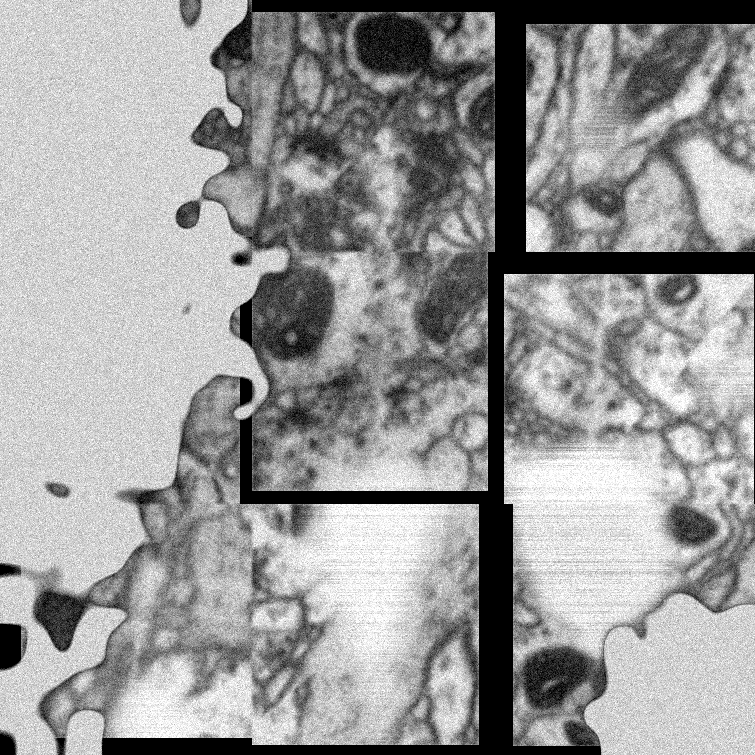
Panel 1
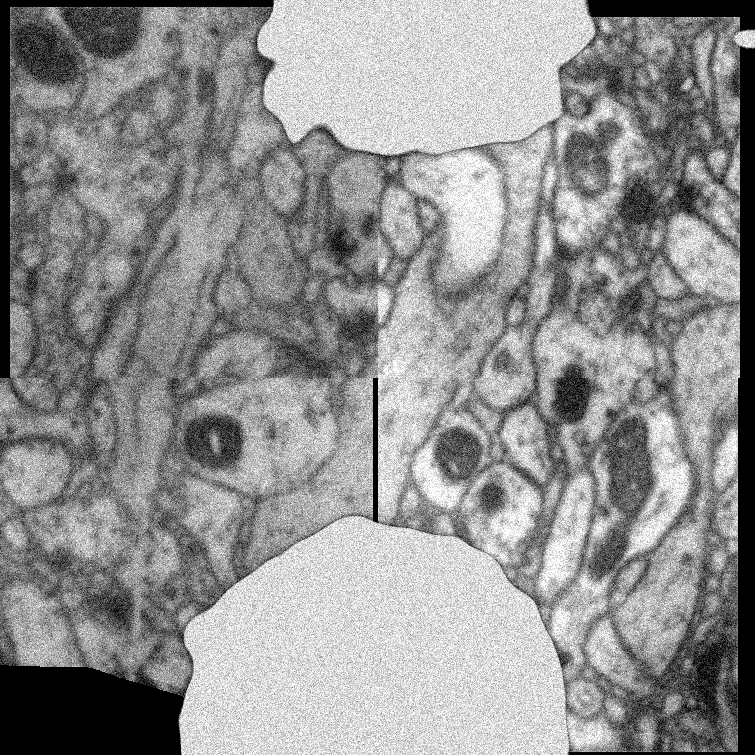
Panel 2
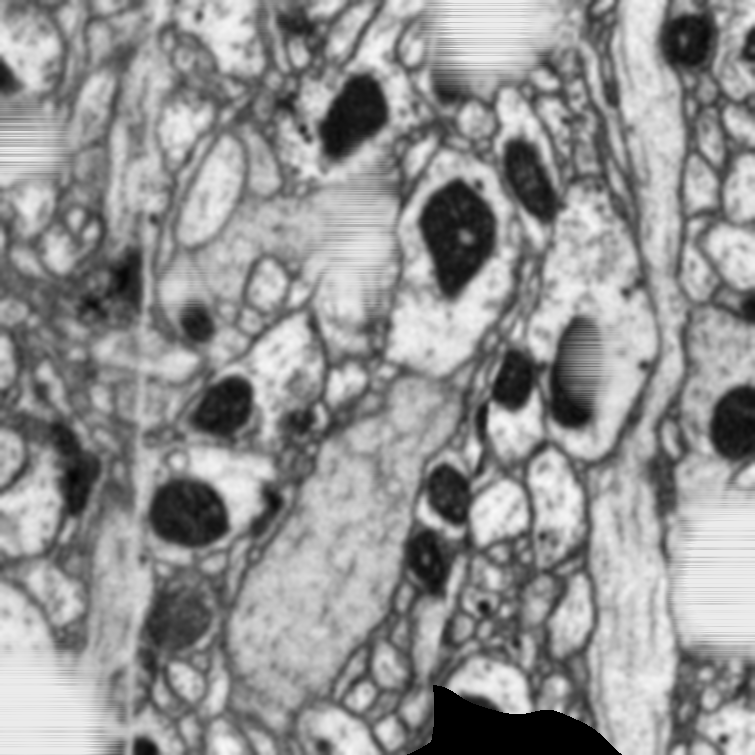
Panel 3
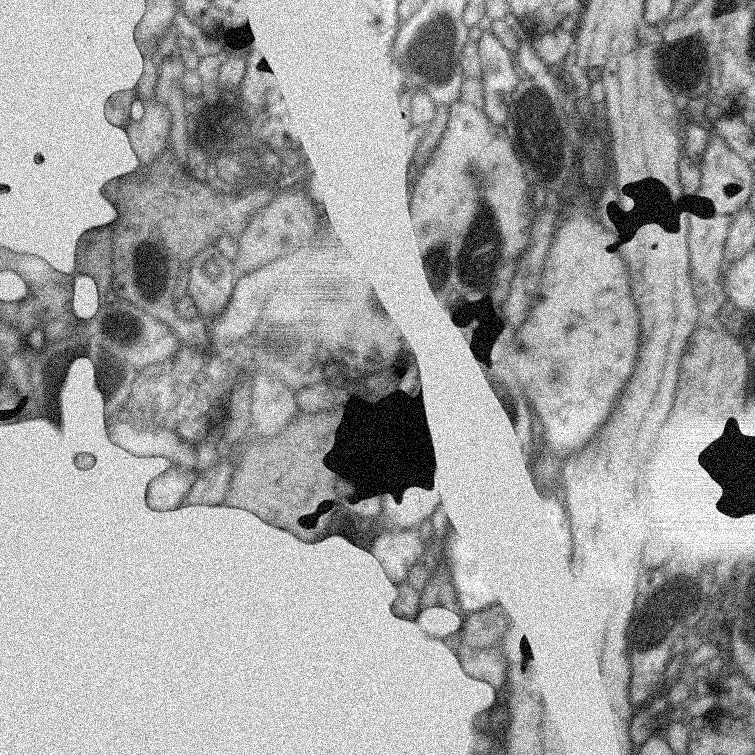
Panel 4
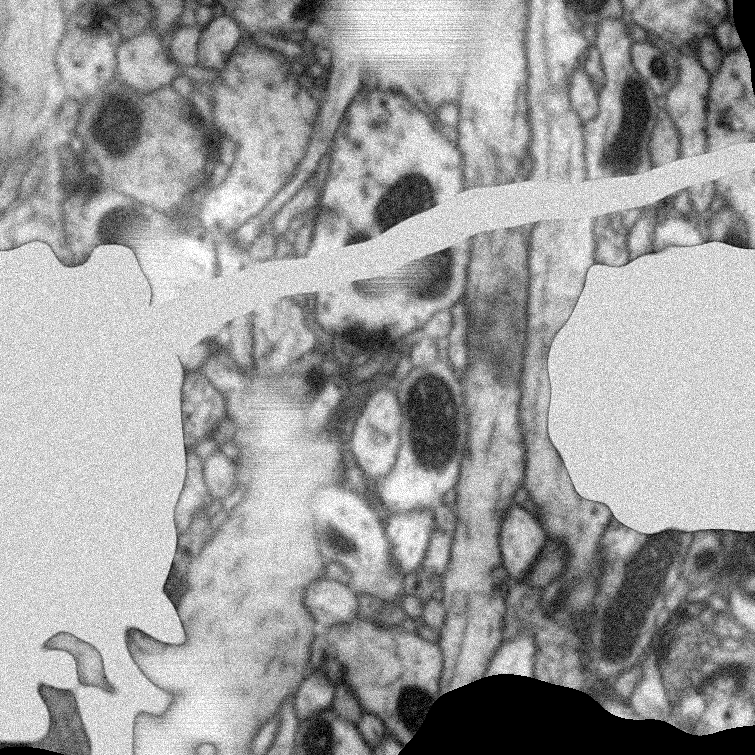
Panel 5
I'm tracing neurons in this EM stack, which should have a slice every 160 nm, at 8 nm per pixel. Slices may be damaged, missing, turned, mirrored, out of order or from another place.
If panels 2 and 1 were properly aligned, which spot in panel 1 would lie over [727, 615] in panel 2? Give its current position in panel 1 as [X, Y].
[743, 195]

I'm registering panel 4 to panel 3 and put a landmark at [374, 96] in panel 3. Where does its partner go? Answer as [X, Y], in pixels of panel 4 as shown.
[268, 100]

